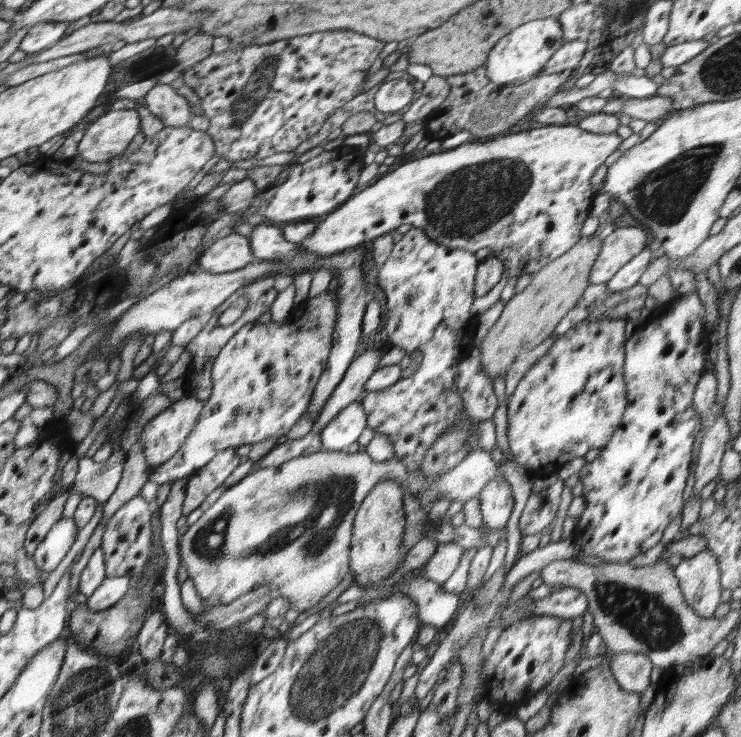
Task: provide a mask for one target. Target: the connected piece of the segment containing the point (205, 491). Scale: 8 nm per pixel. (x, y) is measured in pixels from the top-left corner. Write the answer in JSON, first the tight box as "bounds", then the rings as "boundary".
{"bounds":[181,446,240,515],"boundary":[[[238,446],[227,448],[219,452],[208,464],[189,476],[185,489],[185,500],[181,514],[188,515],[196,510],[211,494],[221,486],[234,469],[240,464],[240,456],[237,453]]]}

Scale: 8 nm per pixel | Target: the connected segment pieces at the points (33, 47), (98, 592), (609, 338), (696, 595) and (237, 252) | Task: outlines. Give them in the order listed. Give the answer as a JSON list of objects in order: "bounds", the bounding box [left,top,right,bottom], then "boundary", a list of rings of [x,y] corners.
[{"bounds":[18,22,70,54],"boundary":[[[44,22],[28,30],[28,34],[22,38],[18,50],[27,54],[46,51],[60,43],[64,39],[64,30],[70,22]]]},{"bounds":[87,575,131,613],"boundary":[[[128,575],[106,577],[87,598],[87,608],[94,613],[110,610],[127,593],[131,582]]]},{"bounds":[507,318,628,477],"boundary":[[[616,318],[581,320],[566,334],[559,336],[546,354],[521,378],[507,401],[507,436],[510,451],[518,465],[530,472],[542,470],[546,477],[556,475],[566,462],[584,457],[593,448],[601,449],[610,440],[628,406],[623,375],[626,323],[626,319]]]},{"bounds":[673,549,723,618],"boundary":[[[705,549],[692,558],[683,559],[673,571],[686,604],[702,618],[713,617],[723,590],[716,556]]]},{"bounds":[193,230,256,274],"boundary":[[[228,230],[208,243],[193,269],[222,274],[244,268],[256,261],[249,238]]]}]

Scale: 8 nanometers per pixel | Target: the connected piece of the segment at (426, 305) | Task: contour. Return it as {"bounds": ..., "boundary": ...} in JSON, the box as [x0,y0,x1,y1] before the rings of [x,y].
{"bounds":[361,227,480,471],"boundary":[[[412,227],[394,244],[389,257],[379,269],[378,286],[387,295],[388,314],[384,328],[388,340],[392,346],[399,346],[407,351],[417,348],[422,352],[422,361],[414,374],[402,377],[396,384],[382,390],[366,391],[361,404],[366,411],[367,427],[391,438],[395,458],[403,461],[410,471],[419,468],[426,451],[445,428],[458,425],[464,434],[468,434],[470,437],[465,439],[465,445],[469,452],[477,448],[477,440],[480,439],[480,422],[465,412],[462,399],[457,395],[457,388],[453,383],[457,376],[458,363],[462,361],[462,350],[472,344],[465,330],[471,317],[470,308],[476,297],[474,287],[478,263],[475,253],[463,248],[452,249],[436,244],[422,229]]]}

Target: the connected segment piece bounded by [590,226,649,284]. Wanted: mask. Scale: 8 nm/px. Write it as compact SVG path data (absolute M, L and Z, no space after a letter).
M624 226L605 237L590 271L590 284L608 283L622 266L648 246L648 236L648 230L642 226Z

